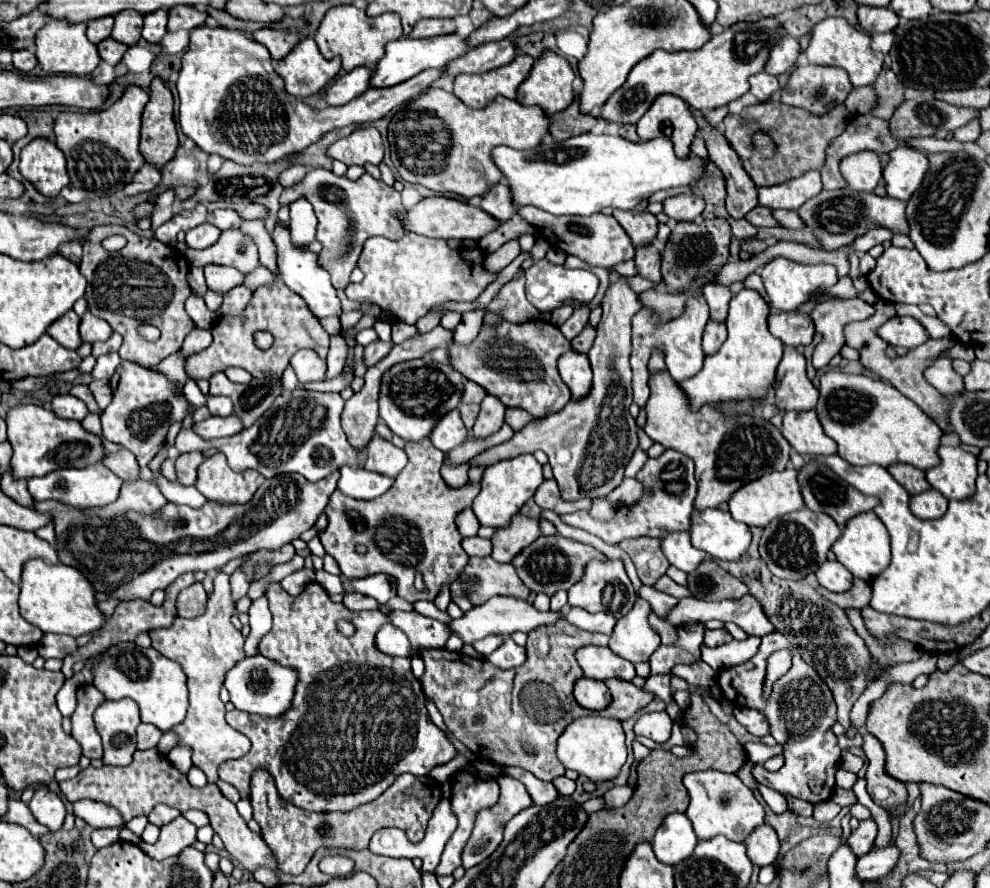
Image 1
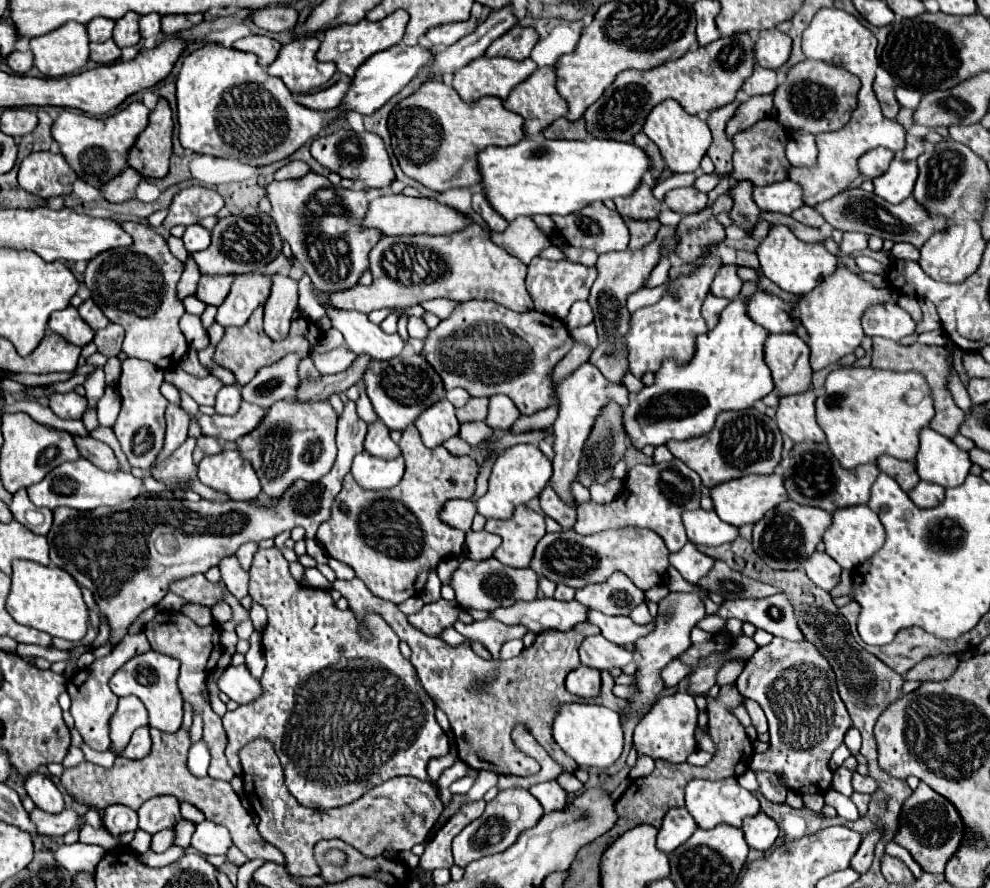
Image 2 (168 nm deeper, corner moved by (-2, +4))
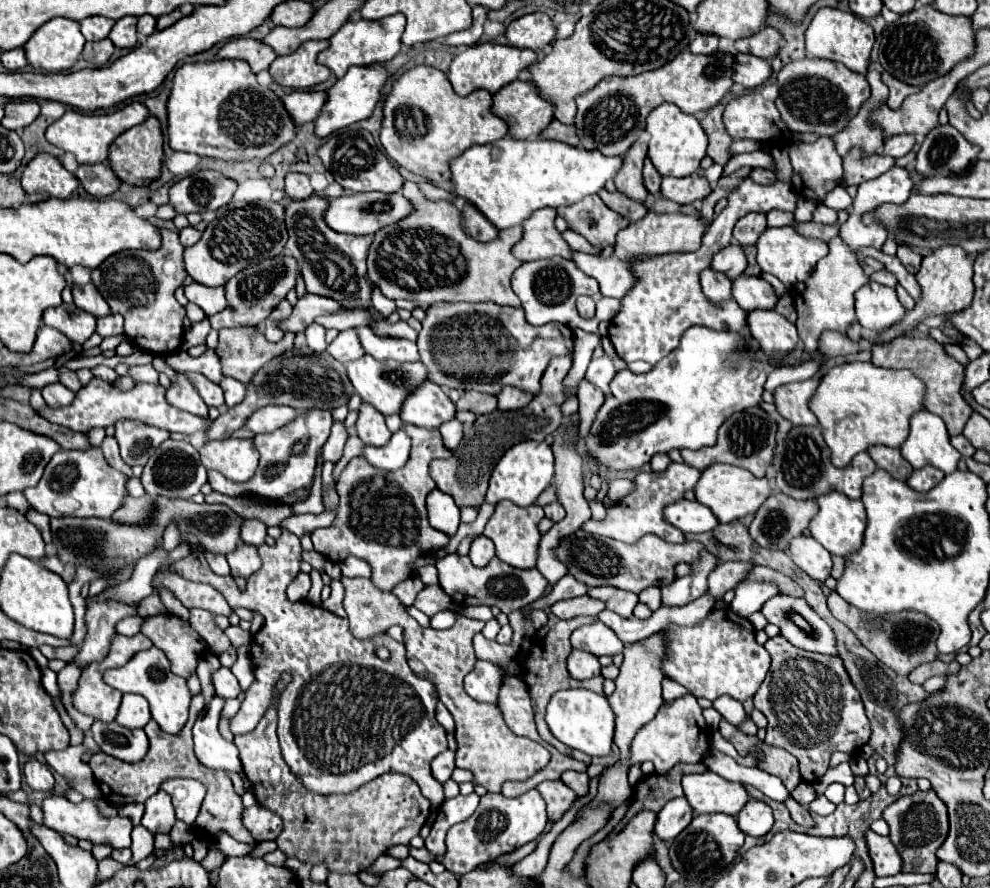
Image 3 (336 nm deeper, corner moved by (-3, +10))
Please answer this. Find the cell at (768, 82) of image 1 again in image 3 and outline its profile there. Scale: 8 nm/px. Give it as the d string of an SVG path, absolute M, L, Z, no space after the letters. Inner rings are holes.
M736 54L734 76L732 76L736 84L742 84L748 90L756 90L764 82L768 82L770 76L772 76L772 68L768 60L752 54Z

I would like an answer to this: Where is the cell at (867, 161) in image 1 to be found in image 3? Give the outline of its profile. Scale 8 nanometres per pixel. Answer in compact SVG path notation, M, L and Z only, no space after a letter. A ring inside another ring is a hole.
M894 136L894 138L888 138L884 142L884 154L892 156L892 158L900 158L900 156L906 156L916 144L916 138L914 136Z

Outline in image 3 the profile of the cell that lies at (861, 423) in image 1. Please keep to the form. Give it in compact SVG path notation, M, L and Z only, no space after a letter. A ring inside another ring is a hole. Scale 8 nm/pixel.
M850 362L828 370L808 406L818 418L824 442L832 450L832 464L842 468L858 452L874 444L900 448L908 434L910 414L924 408L922 398L924 384L910 370L888 370L872 362Z

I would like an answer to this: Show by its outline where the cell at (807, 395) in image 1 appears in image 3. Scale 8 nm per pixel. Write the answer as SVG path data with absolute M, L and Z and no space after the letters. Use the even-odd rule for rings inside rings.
M754 310L748 314L748 330L770 358L784 358L798 348L798 332L792 322L776 310Z

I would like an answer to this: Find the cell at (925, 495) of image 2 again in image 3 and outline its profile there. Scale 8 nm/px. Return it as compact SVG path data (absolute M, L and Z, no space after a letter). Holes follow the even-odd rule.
M922 466L912 472L912 476L908 478L908 486L914 488L916 492L928 492L942 480L942 476L944 476L942 470L934 466Z

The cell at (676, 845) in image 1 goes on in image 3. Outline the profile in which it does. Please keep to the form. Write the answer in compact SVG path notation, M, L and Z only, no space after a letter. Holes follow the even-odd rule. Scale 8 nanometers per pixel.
M686 798L670 800L658 812L654 834L660 836L664 842L670 842L680 834L680 830L684 830L690 824L690 820L692 820L692 806L688 804L688 800Z

